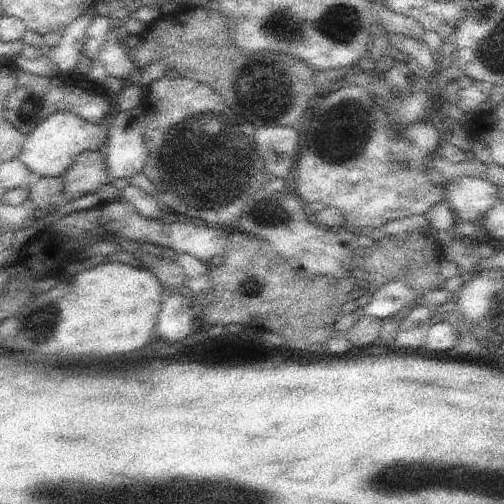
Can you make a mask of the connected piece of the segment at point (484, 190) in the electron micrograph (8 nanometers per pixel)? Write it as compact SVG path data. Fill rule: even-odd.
M461 178L445 184L449 208L455 212L459 234L477 228L477 220L489 210L497 198L497 186L483 178Z

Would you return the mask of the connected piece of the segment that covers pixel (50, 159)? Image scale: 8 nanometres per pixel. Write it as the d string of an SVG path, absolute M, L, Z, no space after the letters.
M53 112L49 114L31 134L25 136L19 152L19 162L37 176L61 176L69 170L69 166L79 158L83 152L99 152L105 146L107 126L105 124L91 124L83 118L75 116L73 112Z

